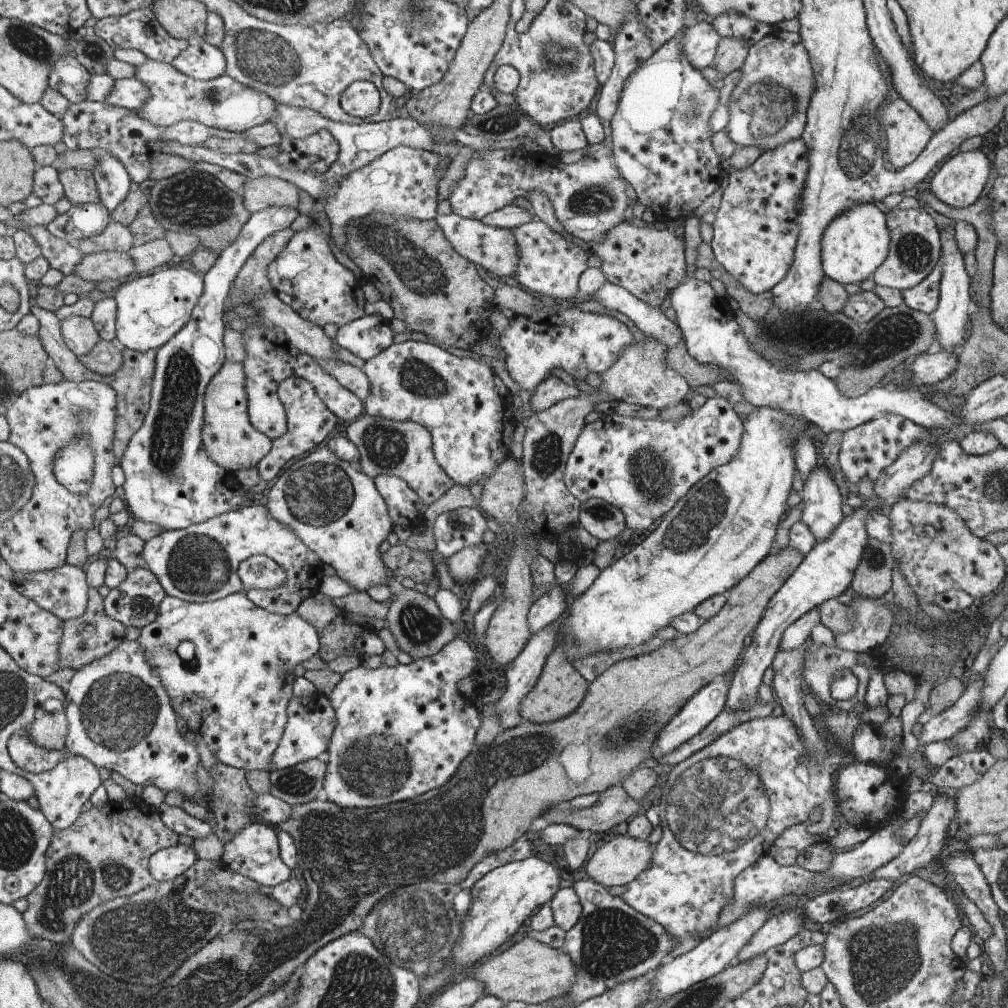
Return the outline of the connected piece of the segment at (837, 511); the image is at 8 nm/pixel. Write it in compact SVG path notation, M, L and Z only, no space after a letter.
M816 465L804 481L801 521L812 531L817 542L828 538L843 517L840 485L839 478L831 476L824 465Z

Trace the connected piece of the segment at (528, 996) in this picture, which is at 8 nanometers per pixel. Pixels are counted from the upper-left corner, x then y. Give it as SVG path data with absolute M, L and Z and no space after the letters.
M525 937L509 950L487 958L474 970L474 976L485 986L486 995L494 995L505 1003L522 1001L531 1005L564 997L577 980L576 964L570 955L538 939Z

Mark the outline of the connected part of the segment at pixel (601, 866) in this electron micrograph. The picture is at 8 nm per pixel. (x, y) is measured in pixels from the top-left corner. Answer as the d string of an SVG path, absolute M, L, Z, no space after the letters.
M625 833L601 846L586 860L581 874L606 888L626 886L652 866L654 846Z

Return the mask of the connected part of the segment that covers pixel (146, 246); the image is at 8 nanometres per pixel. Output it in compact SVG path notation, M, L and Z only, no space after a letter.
M164 237L147 243L136 243L127 253L135 261L137 276L149 275L176 261L175 254Z

